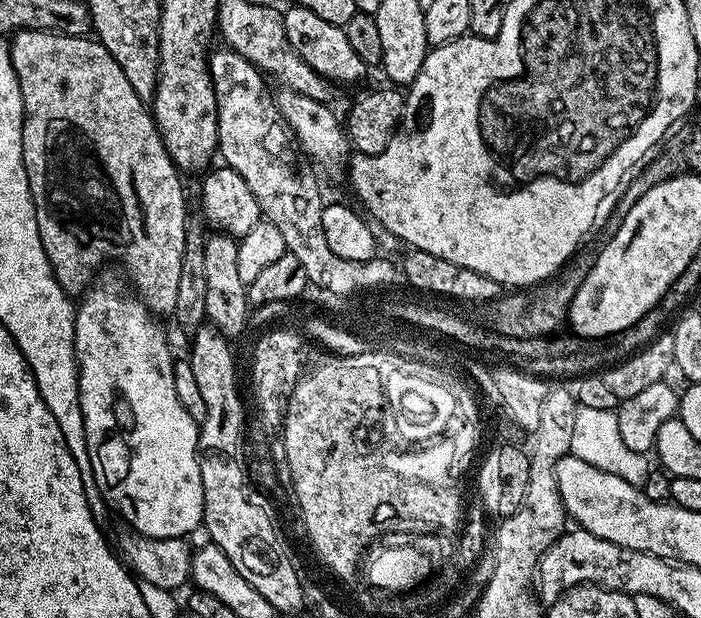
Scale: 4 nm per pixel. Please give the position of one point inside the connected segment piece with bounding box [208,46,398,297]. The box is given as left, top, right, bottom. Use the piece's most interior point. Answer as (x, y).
(253, 137)

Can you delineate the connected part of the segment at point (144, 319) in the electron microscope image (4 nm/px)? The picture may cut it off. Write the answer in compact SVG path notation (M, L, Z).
M104 280L93 283L83 293L76 309L76 329L74 330L74 346L76 347L76 365L80 371L78 386L80 387L80 405L82 418L86 426L86 446L90 450L87 463L92 467L92 476L96 479L96 488L105 496L109 505L113 504L124 515L124 520L133 532L140 532L150 538L188 538L195 528L204 523L204 495L202 494L202 474L200 473L200 429L198 421L190 418L178 402L178 390L174 390L174 355L168 349L168 340L160 329L157 317L144 305L144 301L131 291L124 292L125 281Z

